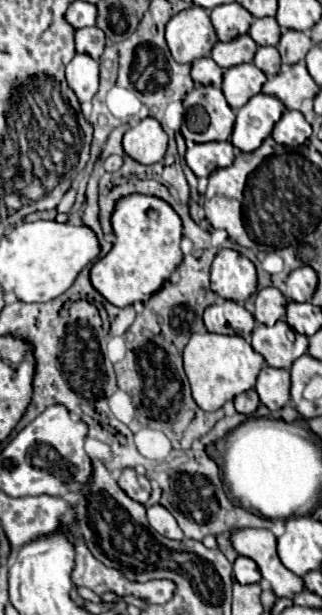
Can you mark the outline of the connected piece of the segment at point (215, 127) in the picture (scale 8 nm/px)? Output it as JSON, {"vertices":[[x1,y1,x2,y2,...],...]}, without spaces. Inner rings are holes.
{"vertices":[[197,85,183,99,185,107,185,129,183,137,191,143,207,141,229,141,235,113,227,105,221,89]]}

